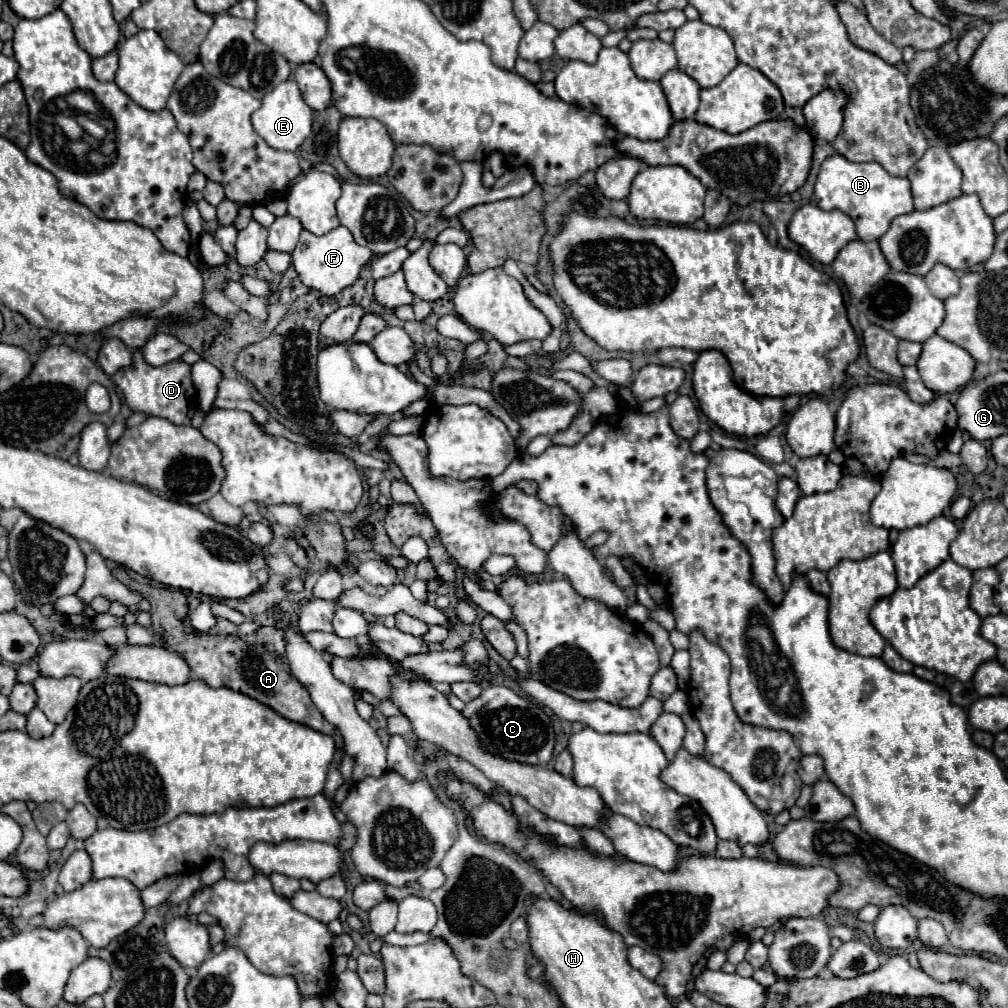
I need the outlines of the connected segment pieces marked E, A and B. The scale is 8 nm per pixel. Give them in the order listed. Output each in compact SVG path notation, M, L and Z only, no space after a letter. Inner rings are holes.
M286 80L284 84L278 84L268 96L262 98L262 106L252 114L252 126L272 148L288 152L298 150L304 138L312 132L312 110L304 102L296 80Z
M118 566L112 570L112 574L126 584L130 590L138 592L142 598L146 598L150 602L150 618L152 618L152 626L148 628L150 632L154 632L168 650L174 650L178 654L184 656L184 660L188 662L192 676L198 680L204 680L208 686L212 688L232 688L236 692L242 692L250 698L256 698L258 702L274 708L278 714L282 714L288 720L306 724L314 730L320 730L324 734L332 736L332 724L328 724L324 720L324 716L320 714L320 710L312 704L306 688L290 674L288 664L278 656L270 654L270 650L264 644L252 642L248 638L242 636L234 636L234 634L202 634L196 632L190 624L188 624L188 600L186 594L182 590L170 590L170 588L156 588L150 584L142 584L136 582L134 578L130 578L130 574ZM220 654L234 654L236 658L236 666L224 666L220 662Z
M830 156L822 162L818 180L814 186L814 202L822 210L842 210L856 226L860 240L878 240L890 226L892 218L914 210L910 182L888 174L878 162L854 164L842 156Z

